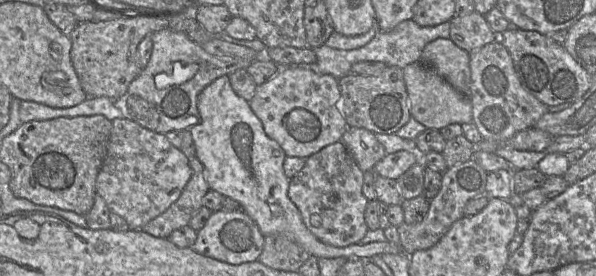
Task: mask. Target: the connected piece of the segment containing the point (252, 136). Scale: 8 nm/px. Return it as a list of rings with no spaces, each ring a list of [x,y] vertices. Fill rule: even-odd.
[[[228,75],[217,78],[202,90],[197,107],[200,122],[192,126],[190,132],[209,189],[238,201],[264,236],[285,234],[317,258],[371,259],[374,255],[402,252],[399,244],[388,240],[339,248],[321,242],[307,229],[298,208],[288,196],[290,179],[283,169],[287,155],[275,140],[267,136],[249,102],[235,93]]]

